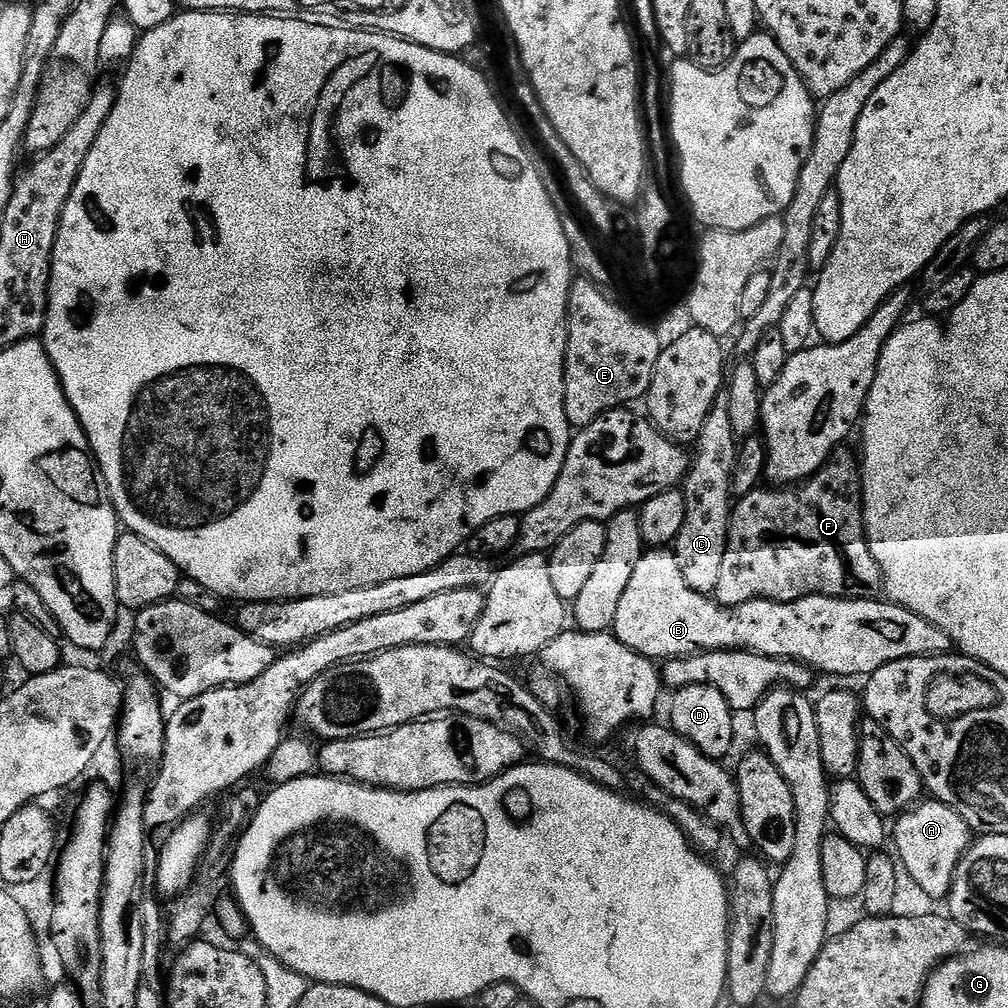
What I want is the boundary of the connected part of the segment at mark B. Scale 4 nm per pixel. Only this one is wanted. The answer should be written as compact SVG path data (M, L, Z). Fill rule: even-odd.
M672 550L645 551L626 585L626 594L622 594L614 635L627 648L653 662L676 660L679 656L693 656L696 652L753 652L775 660L795 660L828 676L861 678L871 676L890 662L915 656L947 656L954 648L946 630L938 630L938 626L926 622L926 618L908 608L880 598L850 600L843 596L807 596L793 604L777 600L751 600L737 608L724 608L712 596L703 596L686 586L686 578L682 578L678 558Z

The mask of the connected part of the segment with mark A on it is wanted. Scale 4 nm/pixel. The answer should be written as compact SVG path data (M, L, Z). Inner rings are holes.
M931 798L915 805L895 821L894 840L896 852L903 871L932 900L947 901L948 892L956 878L960 861L974 843L974 833L968 824L950 806ZM900 855L900 856L899 856ZM904 863L904 864L903 864ZM905 868L905 869L904 869Z

